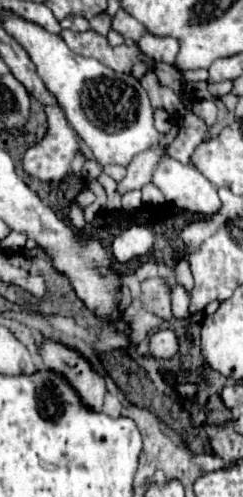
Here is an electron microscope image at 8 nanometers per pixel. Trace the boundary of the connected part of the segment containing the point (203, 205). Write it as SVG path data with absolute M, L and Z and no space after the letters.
M167 157L157 165L153 185L157 185L165 199L179 209L203 215L211 215L219 209L215 185L207 181L195 165L185 165L173 157Z

